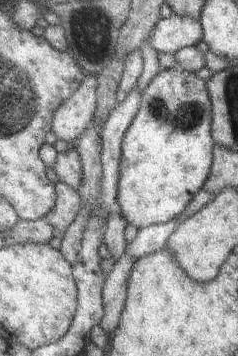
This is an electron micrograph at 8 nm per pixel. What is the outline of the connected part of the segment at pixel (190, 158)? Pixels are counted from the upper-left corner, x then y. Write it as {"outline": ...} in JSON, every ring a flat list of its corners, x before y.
{"outline":[[180,66,158,73,146,87,143,105,128,130,120,167,118,204,124,219,139,230,170,223,188,209,198,192,205,189,212,174,216,140,213,135,213,103,208,82]]}

